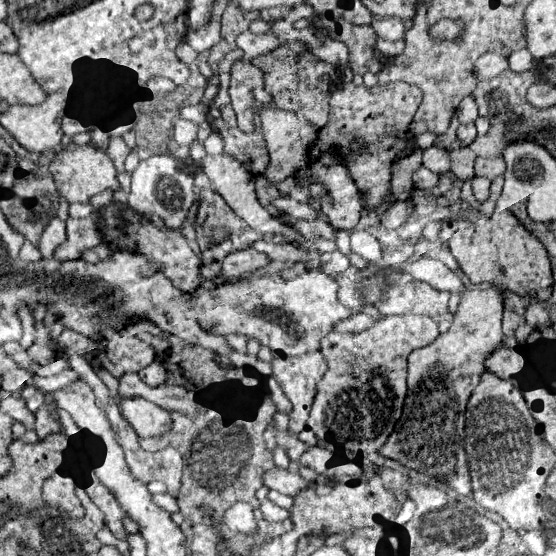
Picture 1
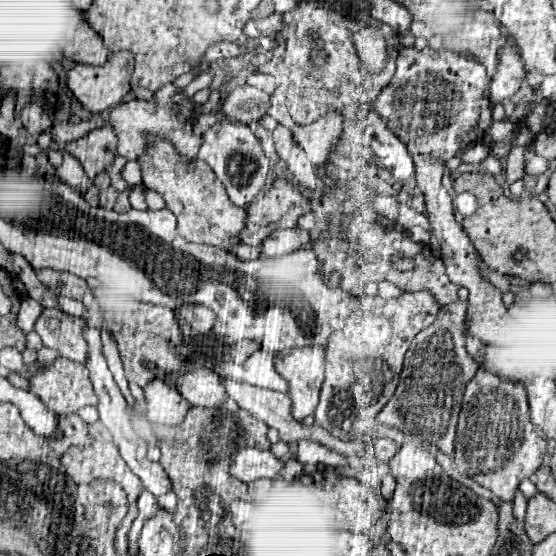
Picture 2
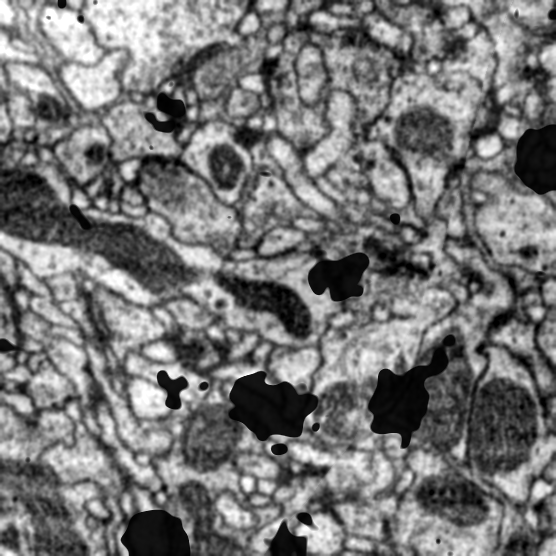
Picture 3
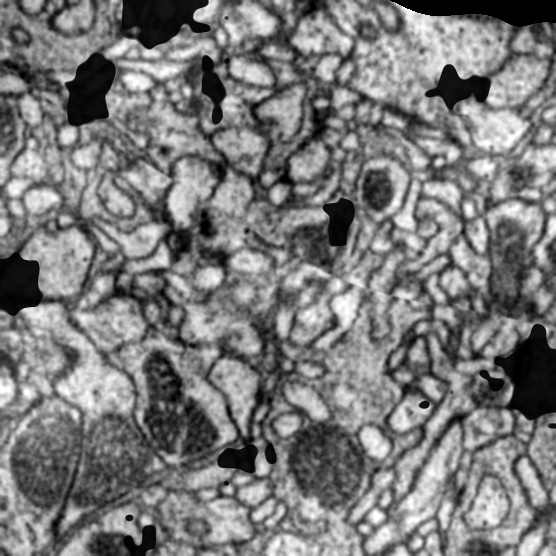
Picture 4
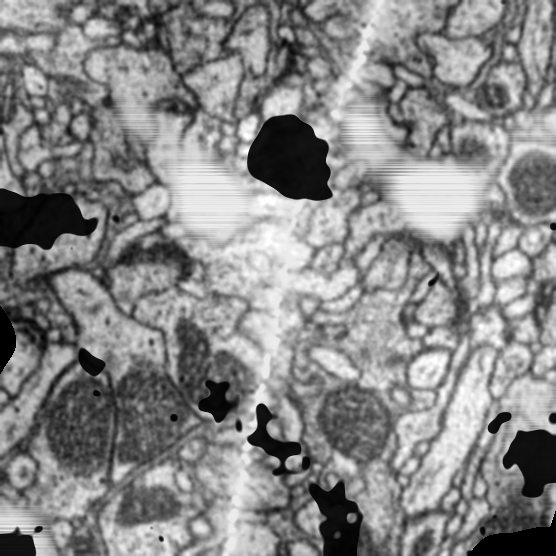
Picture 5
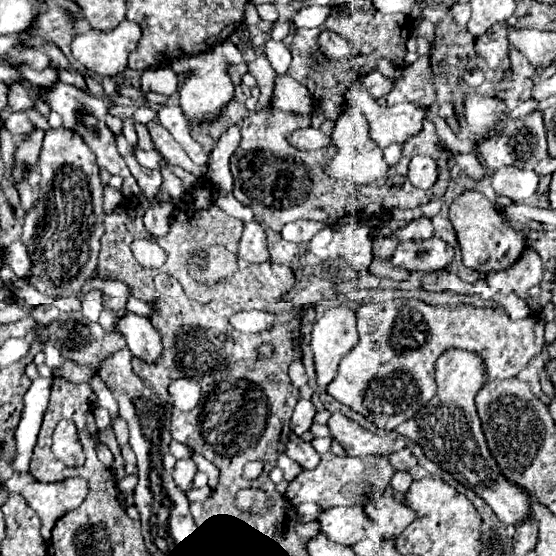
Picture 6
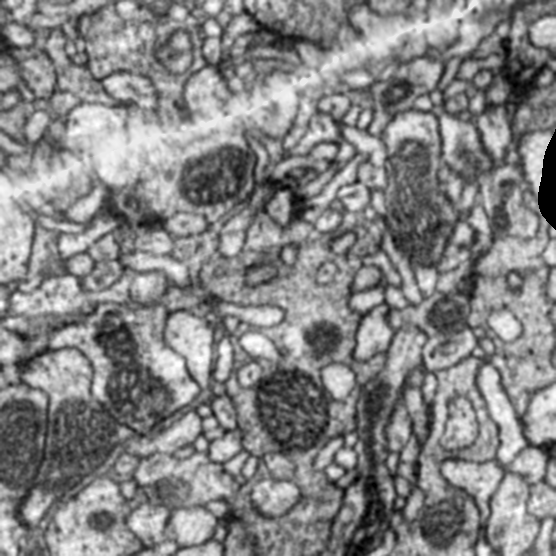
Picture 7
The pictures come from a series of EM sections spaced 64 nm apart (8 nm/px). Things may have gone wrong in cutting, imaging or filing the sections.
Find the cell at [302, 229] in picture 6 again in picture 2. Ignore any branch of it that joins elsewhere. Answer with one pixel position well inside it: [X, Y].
[282, 242]

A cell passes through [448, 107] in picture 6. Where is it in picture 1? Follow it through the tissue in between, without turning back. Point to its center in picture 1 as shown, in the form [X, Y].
[435, 159]

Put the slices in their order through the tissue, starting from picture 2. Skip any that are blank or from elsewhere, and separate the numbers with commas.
2, 3, 1, 5, 4, 7, 6

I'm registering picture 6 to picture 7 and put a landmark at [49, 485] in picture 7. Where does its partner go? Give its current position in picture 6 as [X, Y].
[480, 477]

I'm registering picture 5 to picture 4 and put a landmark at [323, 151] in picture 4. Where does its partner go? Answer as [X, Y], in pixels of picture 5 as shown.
[290, 78]

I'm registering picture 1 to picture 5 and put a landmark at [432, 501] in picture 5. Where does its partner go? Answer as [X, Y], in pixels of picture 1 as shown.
[153, 541]

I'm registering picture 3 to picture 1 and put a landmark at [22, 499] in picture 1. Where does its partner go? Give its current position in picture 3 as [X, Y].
[10, 460]

